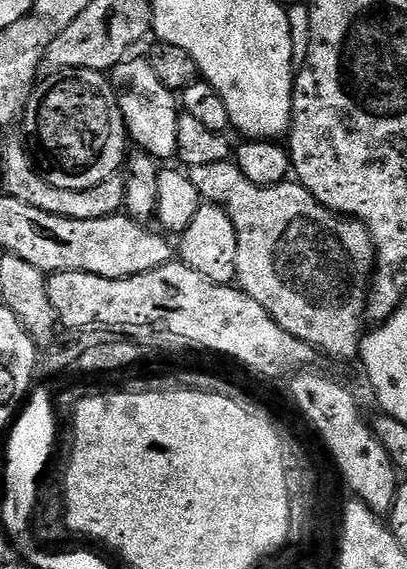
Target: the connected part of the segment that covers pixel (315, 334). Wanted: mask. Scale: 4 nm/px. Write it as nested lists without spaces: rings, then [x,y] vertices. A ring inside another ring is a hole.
[[[234,161],[217,163],[216,165],[196,165],[189,168],[188,174],[192,185],[196,185],[196,189],[202,195],[203,200],[207,203],[214,203],[217,207],[223,207],[228,213],[230,220],[234,223],[236,245],[238,246],[236,249],[237,286],[245,291],[248,297],[252,297],[252,301],[264,305],[267,313],[285,331],[292,333],[292,337],[304,341],[309,347],[313,347],[315,352],[322,354],[323,351],[324,354],[331,355],[334,359],[357,360],[360,355],[364,334],[362,323],[364,324],[364,320],[366,319],[366,295],[372,289],[372,280],[376,270],[374,242],[363,223],[359,223],[357,219],[348,219],[337,215],[336,212],[330,211],[324,205],[320,205],[320,201],[316,201],[316,197],[312,197],[312,193],[308,193],[308,189],[304,189],[302,184],[297,181],[287,181],[280,185],[272,185],[271,187],[252,185],[252,181],[248,181],[248,177],[244,177],[244,173],[240,173],[238,164]]]

